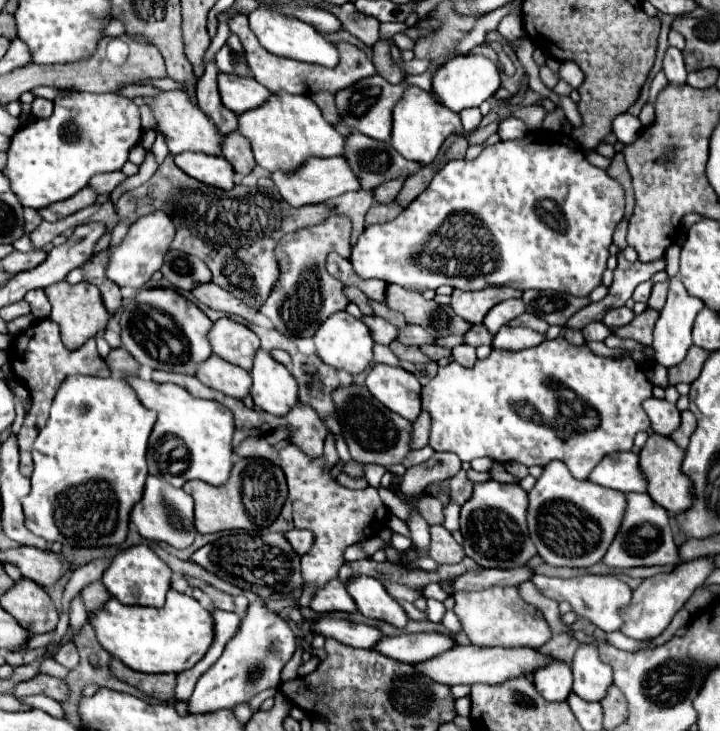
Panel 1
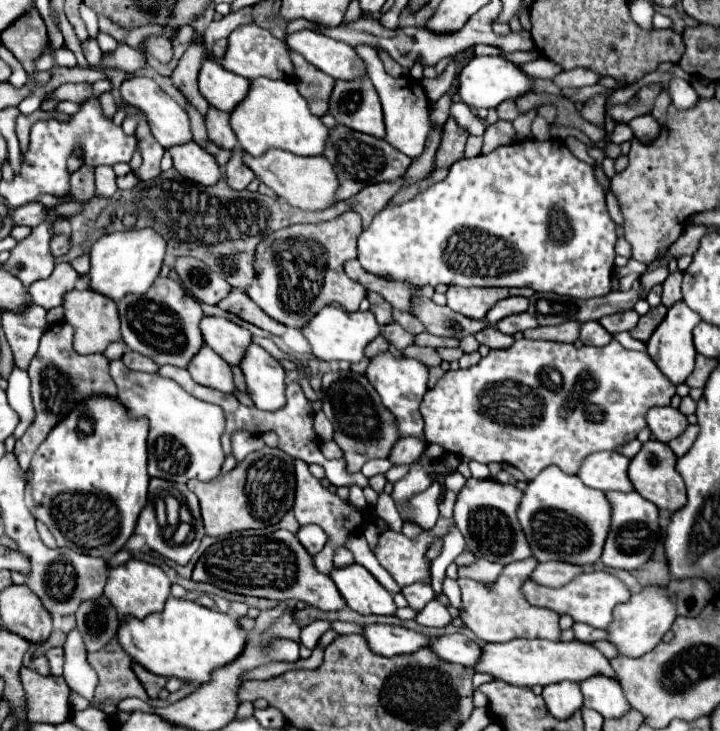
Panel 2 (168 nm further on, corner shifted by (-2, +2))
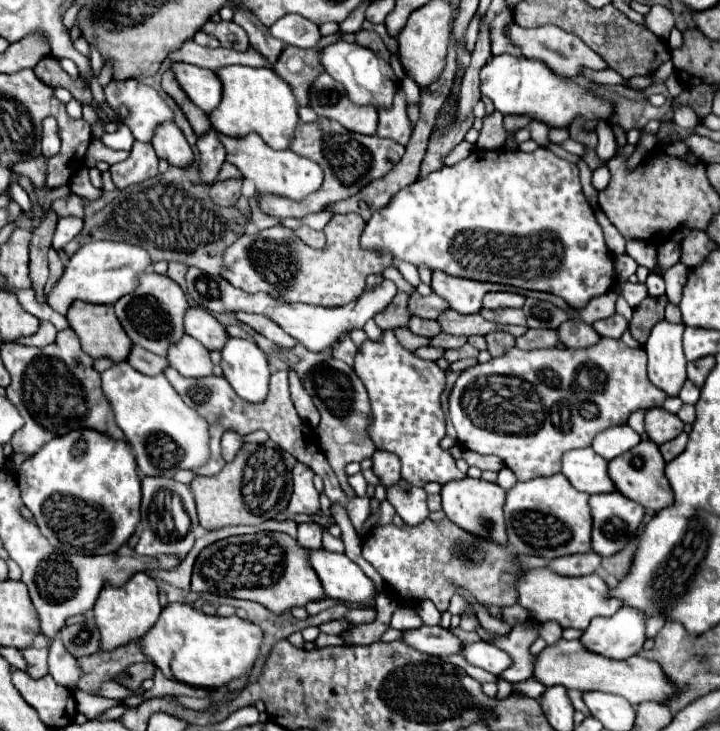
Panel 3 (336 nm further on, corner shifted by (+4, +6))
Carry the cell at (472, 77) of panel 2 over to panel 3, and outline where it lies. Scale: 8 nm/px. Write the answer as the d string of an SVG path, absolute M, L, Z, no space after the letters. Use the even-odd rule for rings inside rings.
M496 55L480 71L480 91L492 99L496 111L504 115L526 115L542 121L548 127L570 129L576 117L582 117L584 131L596 131L598 121L610 123L614 107L608 99L598 97L590 89L582 89L566 77L556 77L554 71L546 69L542 61L530 61L528 57Z

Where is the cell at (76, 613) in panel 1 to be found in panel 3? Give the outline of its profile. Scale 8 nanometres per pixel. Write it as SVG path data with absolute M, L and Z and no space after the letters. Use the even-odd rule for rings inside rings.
M56 637L50 645L50 655L48 655L48 673L64 687L68 687L70 691L76 689L76 681L80 679L80 669L78 669L78 661L76 657L72 657L62 641Z

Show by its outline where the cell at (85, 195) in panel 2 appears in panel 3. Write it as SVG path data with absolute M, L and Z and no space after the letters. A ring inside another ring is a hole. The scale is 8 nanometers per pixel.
M42 159L18 163L18 165L14 165L14 173L26 175L38 189L42 189L42 185L44 185L44 161Z

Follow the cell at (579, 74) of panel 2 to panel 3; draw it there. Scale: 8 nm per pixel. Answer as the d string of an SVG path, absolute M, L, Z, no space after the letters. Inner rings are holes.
M606 69L606 71L600 71L600 73L594 73L594 71L586 71L586 73L582 73L586 79L590 79L590 81L596 81L596 83L602 83L602 85L628 85L628 81L620 75L620 73L616 73L616 71L612 71L612 69Z

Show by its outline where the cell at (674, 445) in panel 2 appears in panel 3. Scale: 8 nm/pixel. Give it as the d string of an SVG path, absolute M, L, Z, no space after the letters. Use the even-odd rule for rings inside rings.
M680 433L676 439L660 445L660 453L662 453L664 461L672 461L674 457L678 457L678 455L684 451L686 441L688 441L688 435L686 435L686 433Z

